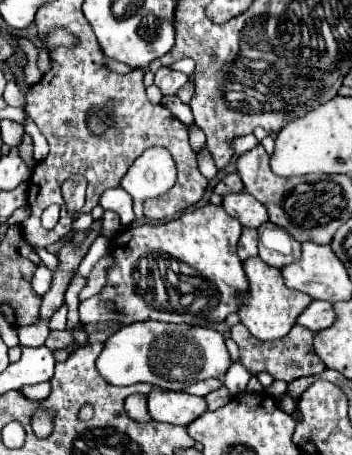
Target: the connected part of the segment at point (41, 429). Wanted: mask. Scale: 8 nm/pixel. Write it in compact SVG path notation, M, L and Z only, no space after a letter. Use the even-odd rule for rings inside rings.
M38 410L36 416L32 416L32 428L34 434L38 434L38 438L46 438L52 432L52 418L54 414L46 410Z

